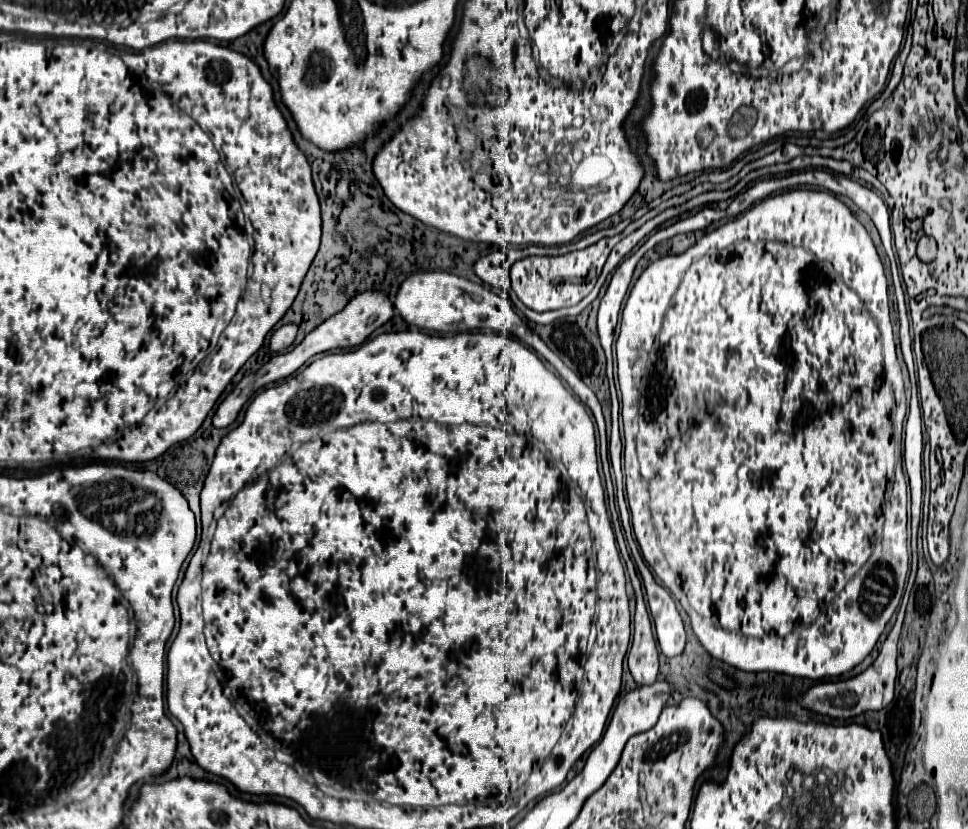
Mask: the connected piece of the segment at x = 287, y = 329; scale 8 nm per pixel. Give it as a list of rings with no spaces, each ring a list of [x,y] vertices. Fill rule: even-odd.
[[[282,325],[280,329],[276,329],[274,335],[270,337],[270,351],[284,351],[284,349],[288,349],[294,343],[296,333],[298,333],[296,325]]]

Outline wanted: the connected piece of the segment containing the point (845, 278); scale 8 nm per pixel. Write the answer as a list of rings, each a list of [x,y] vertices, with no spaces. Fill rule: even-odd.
[[[790,189],[786,193],[772,195],[754,203],[736,219],[730,219],[718,229],[705,233],[688,251],[680,255],[666,255],[650,263],[634,283],[624,305],[622,327],[616,341],[616,365],[622,393],[625,485],[635,536],[647,565],[686,609],[692,619],[692,629],[696,637],[702,639],[704,649],[712,657],[736,669],[776,671],[814,681],[826,677],[840,677],[866,659],[891,617],[897,615],[911,570],[907,530],[908,485],[903,472],[902,456],[907,400],[890,319],[893,309],[897,308],[897,304],[893,305],[893,301],[896,303],[896,297],[888,284],[872,237],[836,195],[818,189]],[[888,481],[892,481],[890,495],[900,495],[902,501],[888,503]],[[884,521],[888,531],[894,525],[904,527],[906,523],[906,539],[902,535],[886,535]]]

